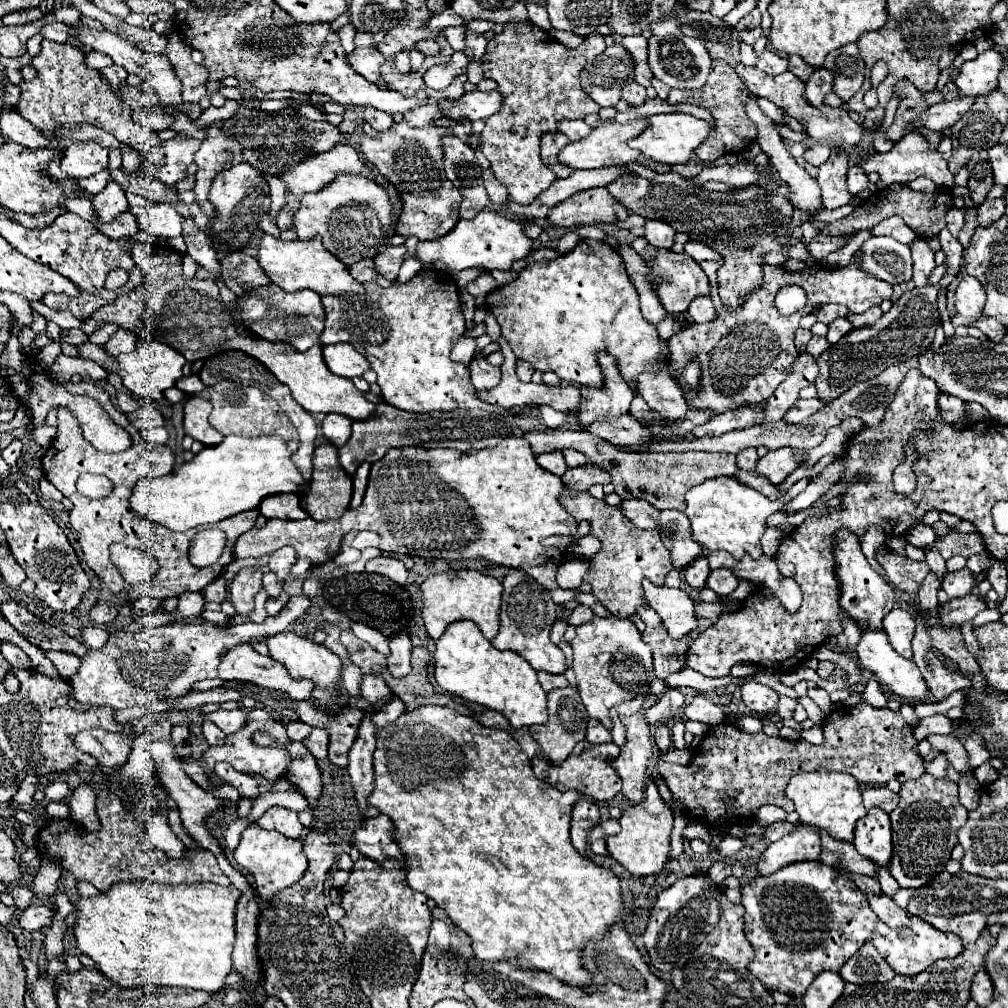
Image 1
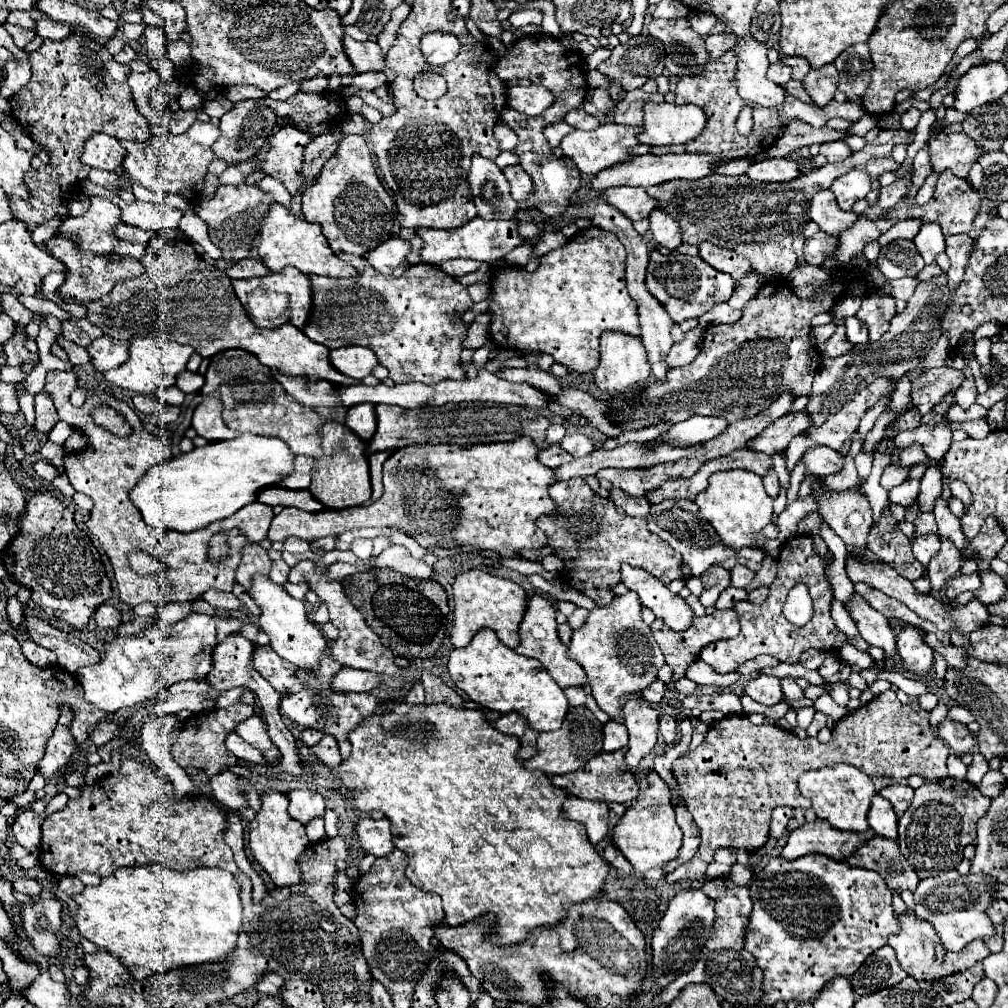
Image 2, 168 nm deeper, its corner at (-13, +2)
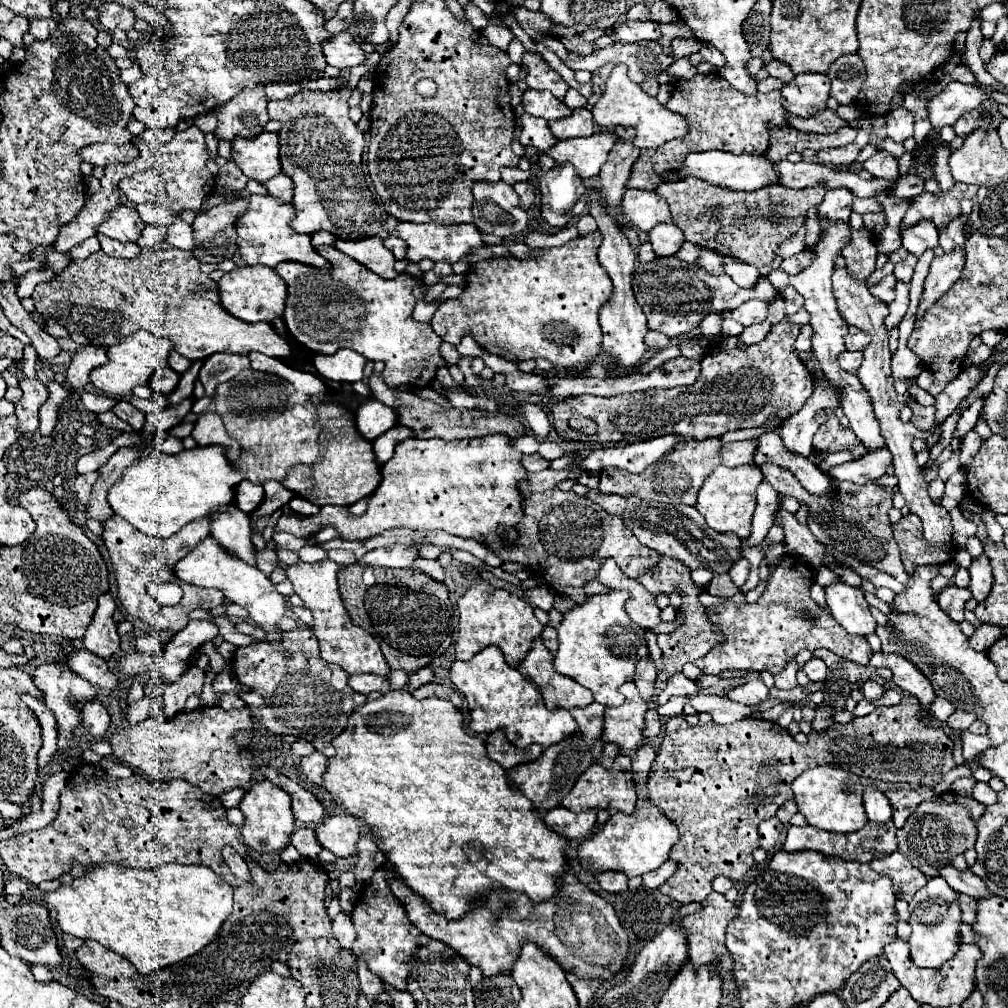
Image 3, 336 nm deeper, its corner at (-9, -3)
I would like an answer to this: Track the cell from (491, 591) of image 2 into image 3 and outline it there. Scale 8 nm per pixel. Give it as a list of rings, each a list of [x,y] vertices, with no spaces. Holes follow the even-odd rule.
[[[487,584],[471,586],[459,598],[459,640],[455,642],[455,658],[457,660],[471,660],[481,648],[495,644],[503,650],[505,660],[509,666],[517,666],[531,648],[535,636],[541,634],[543,626],[533,614],[533,608],[515,594],[507,590],[499,590]]]

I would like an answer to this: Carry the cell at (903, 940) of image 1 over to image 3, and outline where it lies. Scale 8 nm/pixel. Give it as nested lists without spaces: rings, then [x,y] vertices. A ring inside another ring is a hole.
[[[897,938],[885,946],[885,958],[889,960],[893,974],[897,976],[901,986],[905,986],[915,1000],[921,1000],[921,1004],[931,1006],[951,1006],[961,1004],[975,988],[975,964],[981,958],[981,950],[977,948],[977,944],[961,944],[959,952],[941,968],[919,968],[913,964],[913,960],[909,960],[909,944]]]

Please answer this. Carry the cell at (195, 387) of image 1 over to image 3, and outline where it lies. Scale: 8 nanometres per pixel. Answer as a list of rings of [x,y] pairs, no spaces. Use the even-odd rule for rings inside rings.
[[[163,368],[161,372],[157,372],[157,374],[153,376],[151,386],[153,386],[157,392],[161,392],[161,394],[167,396],[167,394],[171,394],[171,392],[177,388],[179,380],[181,380],[181,374],[177,374],[177,372],[171,370],[171,368]]]

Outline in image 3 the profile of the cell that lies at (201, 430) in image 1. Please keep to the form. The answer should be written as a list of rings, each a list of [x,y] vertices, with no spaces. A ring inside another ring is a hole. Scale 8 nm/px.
[[[203,412],[199,414],[195,428],[191,432],[191,438],[199,444],[199,446],[209,446],[209,444],[223,444],[229,448],[229,454],[235,458],[241,452],[241,446],[229,438],[229,434],[225,432],[225,426],[221,422],[221,416],[217,416],[217,412]]]

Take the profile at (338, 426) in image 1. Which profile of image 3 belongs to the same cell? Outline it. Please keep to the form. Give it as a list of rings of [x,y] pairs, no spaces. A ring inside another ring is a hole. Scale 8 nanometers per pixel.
[[[369,398],[365,404],[361,404],[355,412],[357,430],[369,442],[375,440],[377,436],[381,436],[383,432],[387,432],[395,424],[393,420],[395,420],[395,412],[373,398]]]

